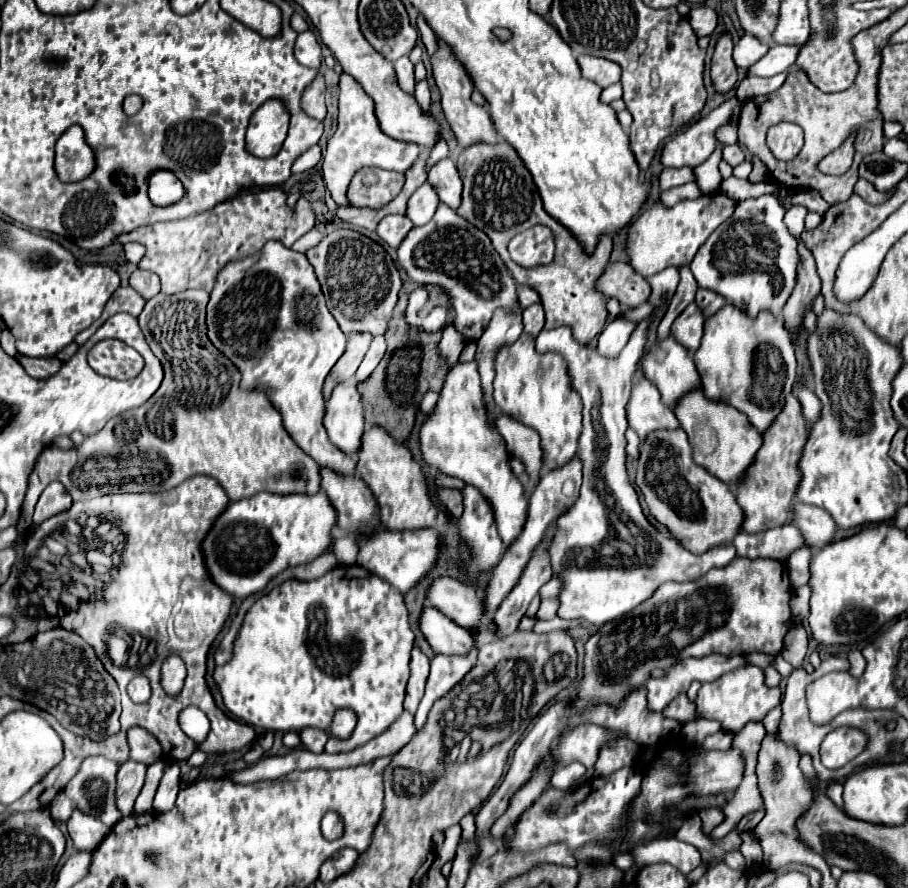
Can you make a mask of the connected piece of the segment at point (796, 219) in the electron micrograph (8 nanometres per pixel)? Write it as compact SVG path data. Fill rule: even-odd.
M793 205L787 215L785 215L785 225L789 227L789 231L793 231L793 235L801 235L803 231L803 221L805 221L805 215L807 215L807 207L803 205Z

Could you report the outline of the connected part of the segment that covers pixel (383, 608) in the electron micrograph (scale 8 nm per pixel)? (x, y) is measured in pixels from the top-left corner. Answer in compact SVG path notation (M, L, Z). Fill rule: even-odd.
M339 565L339 567L333 567L329 573L325 573L323 577L313 579L313 581L287 579L283 585L275 587L271 593L259 597L243 617L243 625L237 633L237 639L233 641L233 657L223 667L217 667L213 671L213 681L215 681L219 693L223 697L223 705L227 707L227 711L233 717L241 719L243 723L247 723L255 729L295 731L295 729L301 729L305 725L311 725L317 729L327 729L331 719L333 719L333 713L339 707L353 709L359 715L359 725L355 727L353 735L347 741L329 739L325 745L325 753L347 753L347 751L353 751L353 749L365 745L373 737L377 737L381 731L385 731L385 727L389 727L389 723L393 723L393 719L397 719L397 715L401 715L403 699L405 699L405 685L409 679L409 657L411 657L413 641L415 641L415 637L413 637L413 631L409 629L403 595L393 585L389 585L385 579L381 579L379 575L375 575L371 571L361 569L359 565Z

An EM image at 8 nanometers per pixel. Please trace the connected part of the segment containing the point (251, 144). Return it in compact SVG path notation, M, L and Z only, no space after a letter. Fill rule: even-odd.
M281 100L265 101L251 117L247 147L257 157L273 157L287 137L290 114Z

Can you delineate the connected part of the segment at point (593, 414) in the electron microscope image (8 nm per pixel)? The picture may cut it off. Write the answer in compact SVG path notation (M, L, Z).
M669 267L669 269L661 271L659 275L649 277L647 283L651 287L651 295L649 295L647 303L653 307L653 313L637 323L627 345L623 347L623 351L617 357L603 357L595 349L579 345L577 341L573 341L569 327L551 329L551 331L543 329L537 337L537 351L539 353L555 351L555 353L563 355L563 359L569 363L569 375L573 379L573 387L577 389L577 393L581 395L581 401L583 401L583 433L579 437L579 453L577 453L579 461L583 463L581 495L579 495L577 503L565 515L561 515L557 519L557 523L555 523L557 531L555 531L555 537L553 537L549 549L547 549L553 575L557 575L561 579L561 593L557 597L559 599L557 617L559 619L585 619L587 623L591 623L595 627L601 627L603 623L609 623L623 613L629 613L633 607L637 607L639 603L649 599L649 595L653 595L653 591L661 583L665 583L665 581L695 581L701 575L705 575L709 569L723 567L735 557L735 547L731 543L713 547L703 555L691 555L689 551L685 551L677 543L661 545L661 533L645 519L641 505L639 505L639 499L637 499L637 491L633 489L633 485L627 477L627 471L625 471L625 437L623 437L623 433L627 429L625 403L629 401L629 395L631 395L633 377L639 369L639 359L643 357L643 349L647 343L647 333L649 333L651 323L653 323L653 317L673 299L673 293L675 293L677 283L679 283L679 271Z

